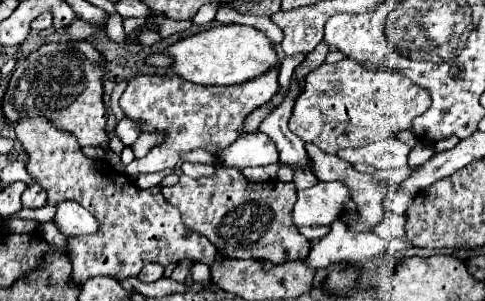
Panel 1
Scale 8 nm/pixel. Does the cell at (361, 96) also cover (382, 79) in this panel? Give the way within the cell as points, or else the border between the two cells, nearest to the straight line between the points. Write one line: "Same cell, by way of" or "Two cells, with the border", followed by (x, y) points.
Same cell, by way of (364, 89)

